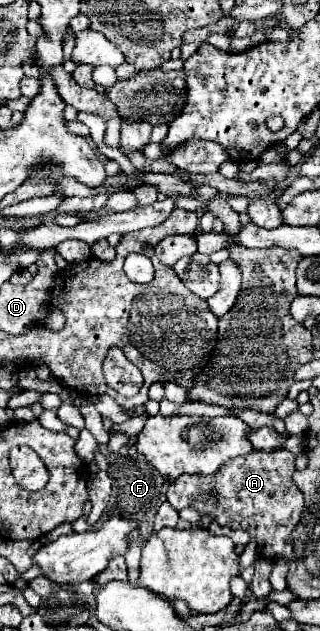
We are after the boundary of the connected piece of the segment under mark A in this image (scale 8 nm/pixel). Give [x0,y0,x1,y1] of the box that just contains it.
[166,450,304,552]

